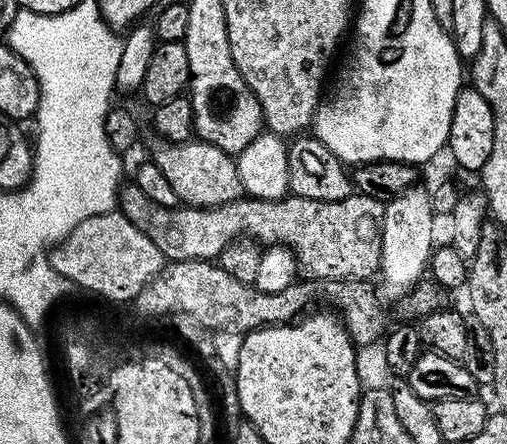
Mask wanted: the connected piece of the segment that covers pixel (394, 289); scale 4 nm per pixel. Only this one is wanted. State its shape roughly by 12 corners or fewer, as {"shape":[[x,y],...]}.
{"shape":[[430,189],[382,210],[381,292],[405,298],[435,248]]}

